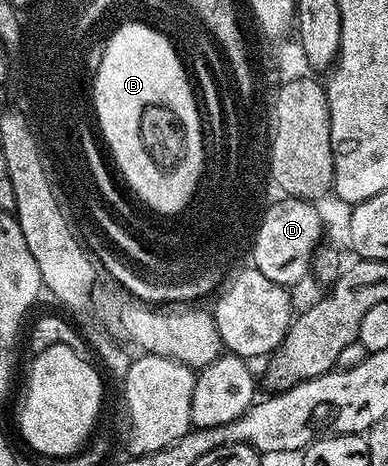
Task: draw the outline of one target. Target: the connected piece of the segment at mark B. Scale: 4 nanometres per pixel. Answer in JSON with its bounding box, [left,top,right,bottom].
[91,27,206,216]

